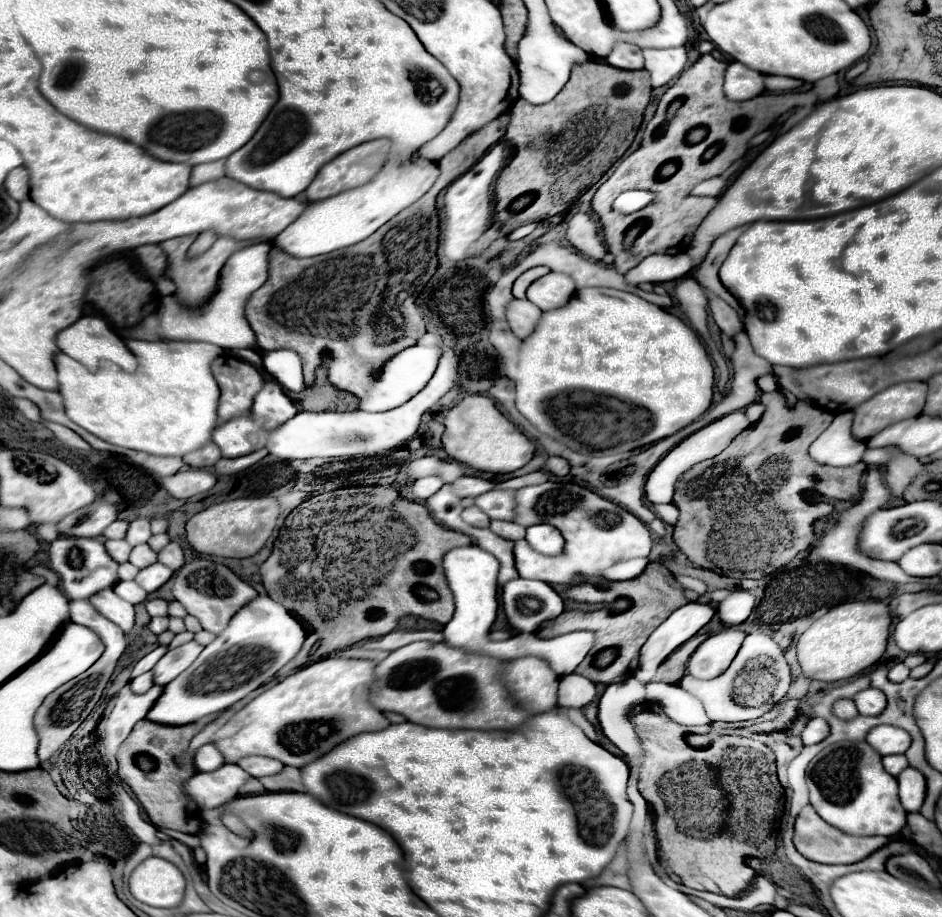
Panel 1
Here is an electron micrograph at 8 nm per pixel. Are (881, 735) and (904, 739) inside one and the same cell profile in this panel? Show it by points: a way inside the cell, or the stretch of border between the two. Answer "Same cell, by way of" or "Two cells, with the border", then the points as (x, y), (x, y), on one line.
Same cell, by way of (893, 737)

